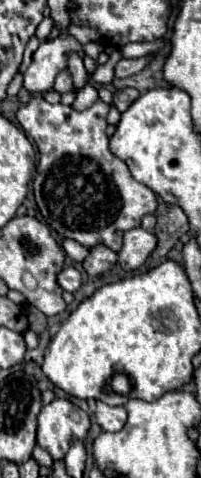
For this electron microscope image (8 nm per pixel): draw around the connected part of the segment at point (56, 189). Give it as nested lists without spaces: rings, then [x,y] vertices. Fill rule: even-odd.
[[[34,95],[26,105],[22,105],[16,113],[18,123],[22,125],[24,133],[34,139],[38,147],[38,175],[34,177],[34,197],[38,203],[38,209],[46,223],[62,237],[74,239],[84,247],[94,247],[98,243],[104,243],[112,251],[120,251],[122,247],[122,235],[124,231],[132,227],[140,227],[140,221],[146,213],[154,213],[158,207],[156,195],[146,185],[132,179],[126,163],[118,157],[114,157],[108,149],[108,135],[106,135],[106,115],[110,111],[110,105],[106,105],[102,99],[98,99],[92,107],[84,111],[76,111],[72,107],[66,107],[62,103],[52,105],[44,97]]]

